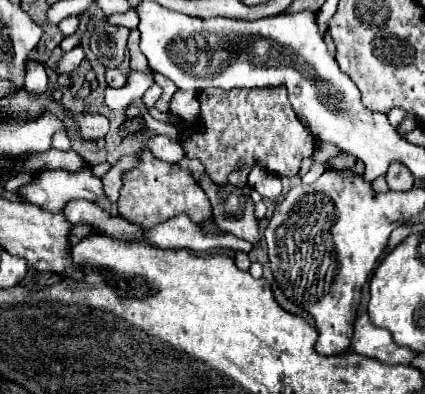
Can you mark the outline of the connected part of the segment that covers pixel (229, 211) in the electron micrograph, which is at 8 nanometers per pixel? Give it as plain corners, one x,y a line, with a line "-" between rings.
182,158
178,162
180,168
186,168
194,180
206,192
212,204
212,222
222,234
234,234
238,238
258,242
258,220
254,218
254,202
246,196
244,190
236,190
234,186
216,186
204,174
204,166
196,160

